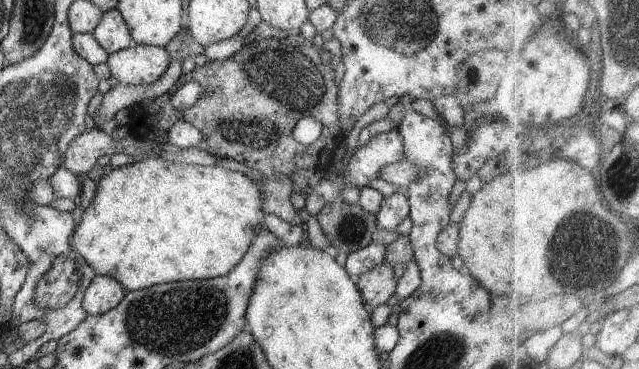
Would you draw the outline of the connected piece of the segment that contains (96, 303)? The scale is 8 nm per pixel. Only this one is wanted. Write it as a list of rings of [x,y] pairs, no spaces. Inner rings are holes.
[[[96,274],[83,294],[83,310],[88,315],[103,314],[115,308],[126,291],[114,278]]]

